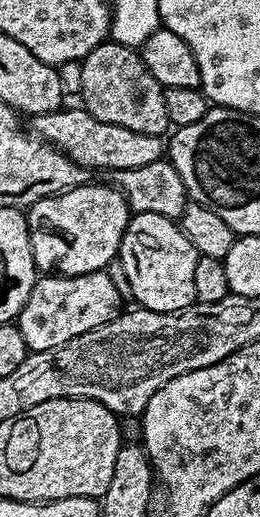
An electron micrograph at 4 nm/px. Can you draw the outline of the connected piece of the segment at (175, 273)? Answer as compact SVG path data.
M144 212L132 215L121 238L118 254L132 286L134 303L140 308L148 308L154 312L176 312L196 303L193 270L197 270L199 257L193 242L185 238L176 221L161 214Z

